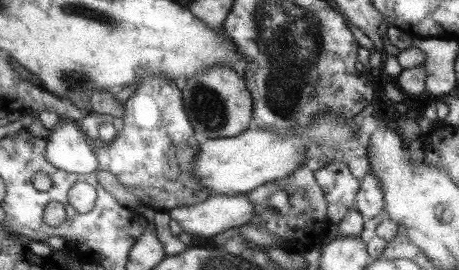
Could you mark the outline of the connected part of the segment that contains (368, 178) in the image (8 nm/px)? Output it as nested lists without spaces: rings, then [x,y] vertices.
[[[370,170],[362,176],[362,180],[359,180],[354,206],[364,221],[376,216],[384,206],[380,181],[370,173]]]

